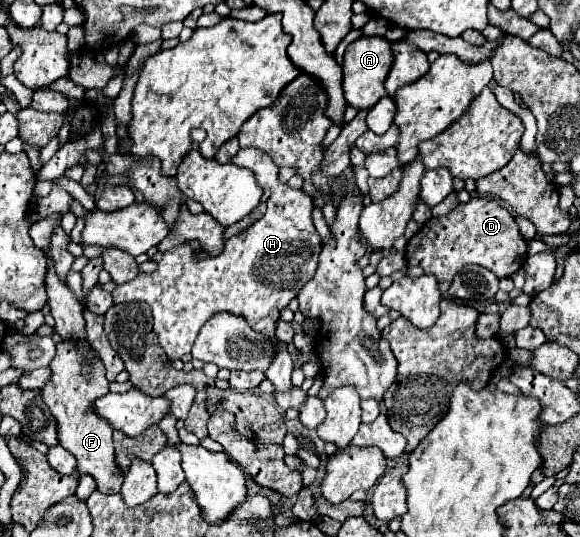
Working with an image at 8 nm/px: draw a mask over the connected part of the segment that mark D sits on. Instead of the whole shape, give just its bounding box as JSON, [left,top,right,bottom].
[406,197,528,293]

